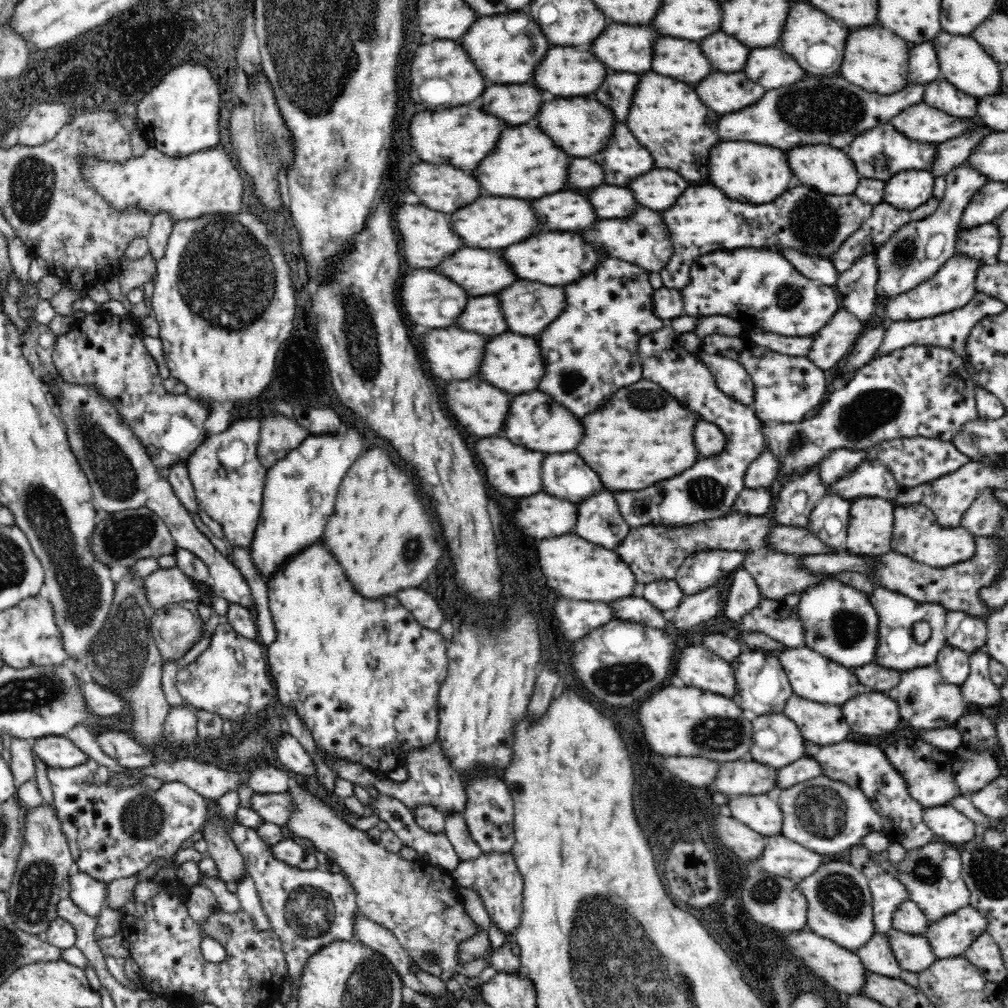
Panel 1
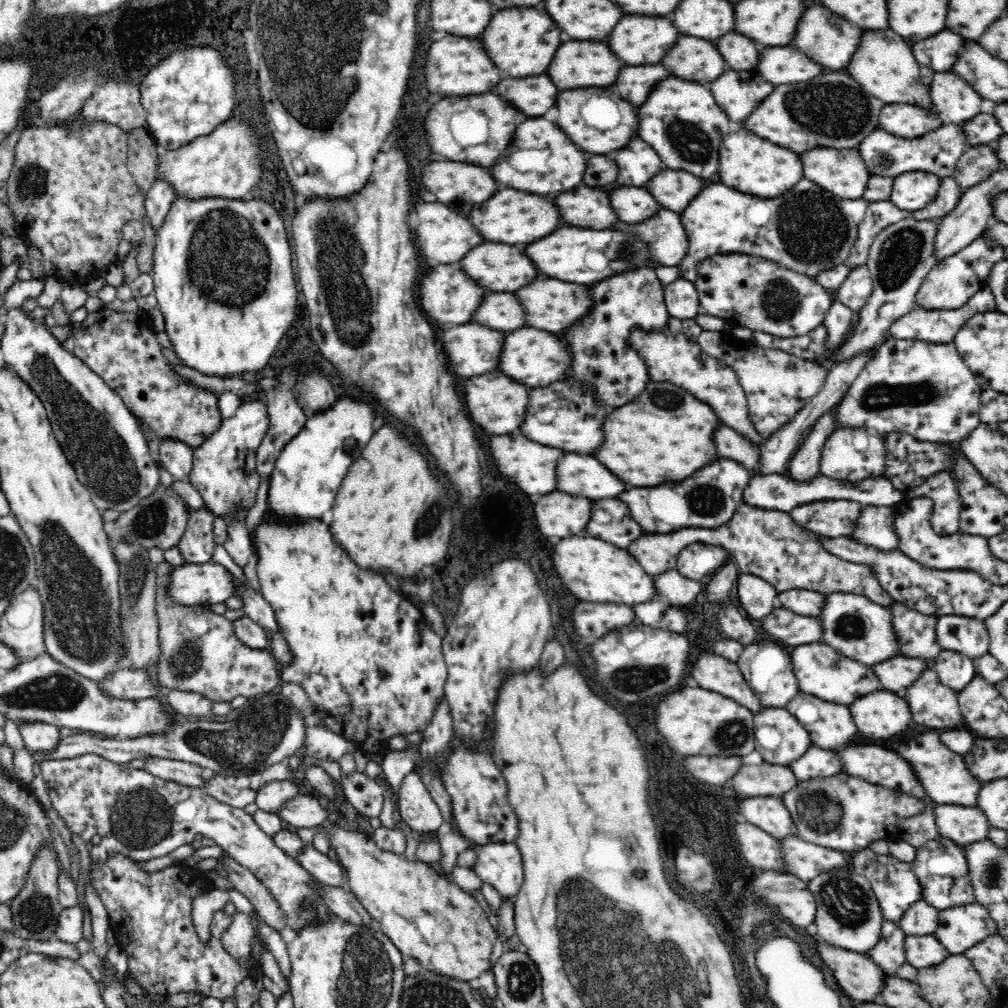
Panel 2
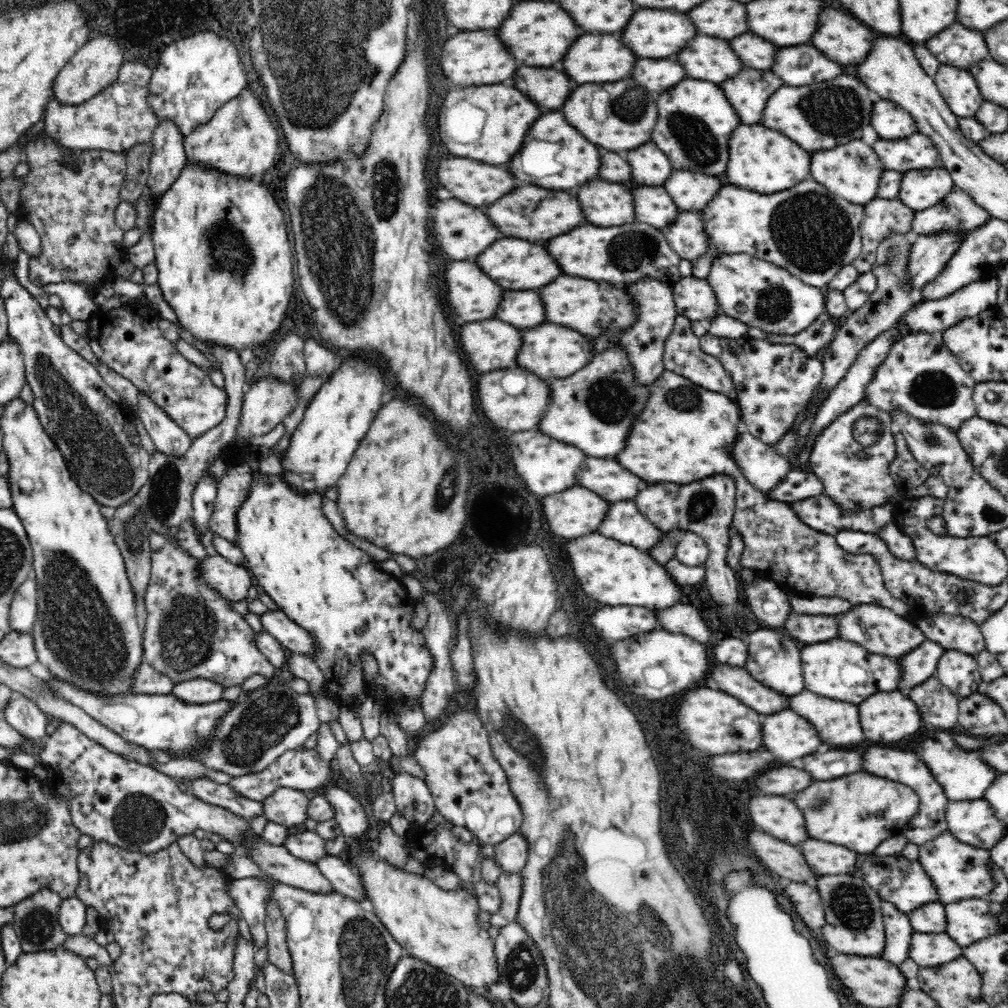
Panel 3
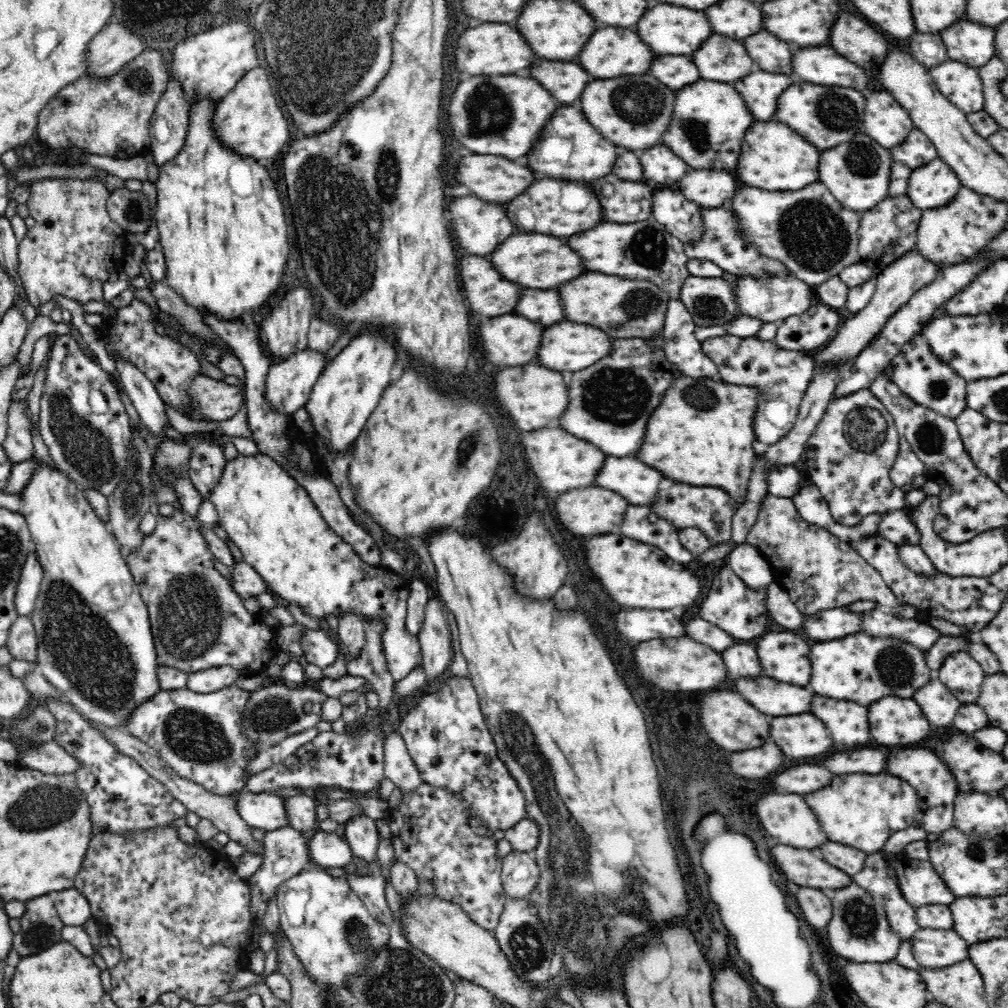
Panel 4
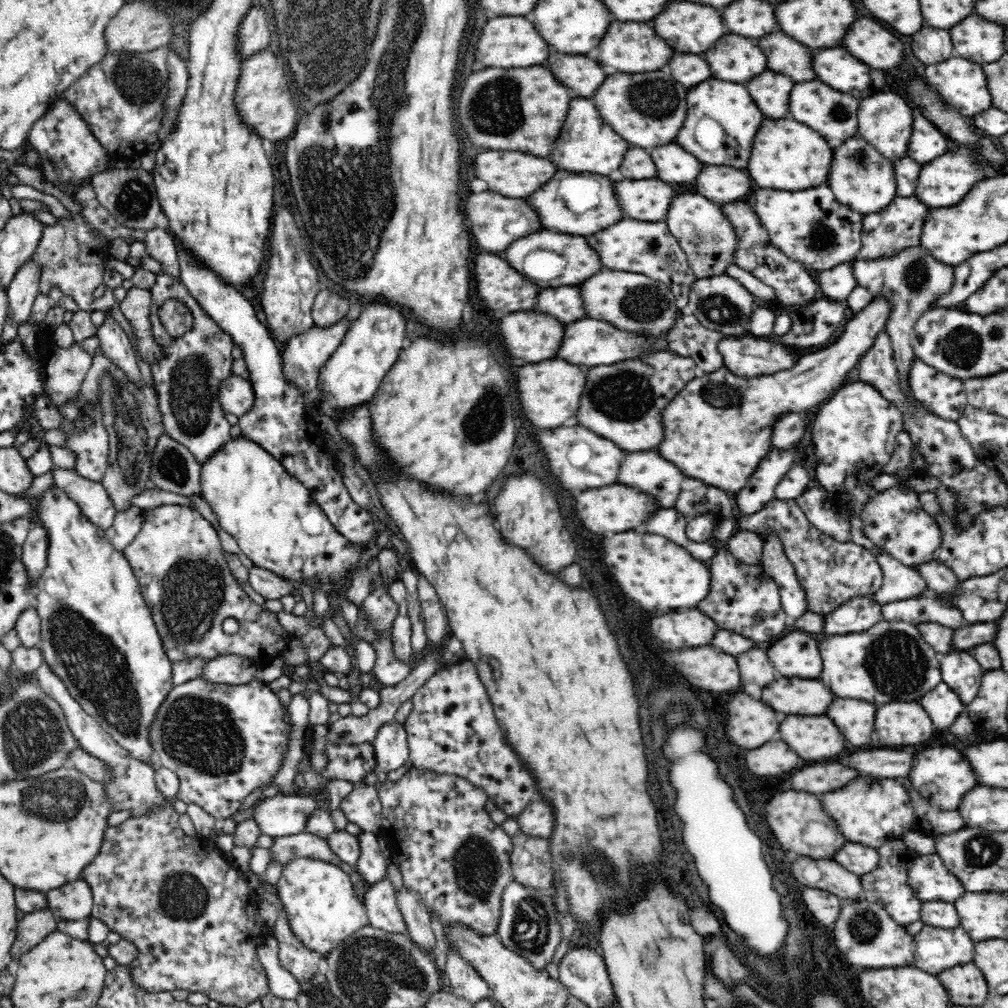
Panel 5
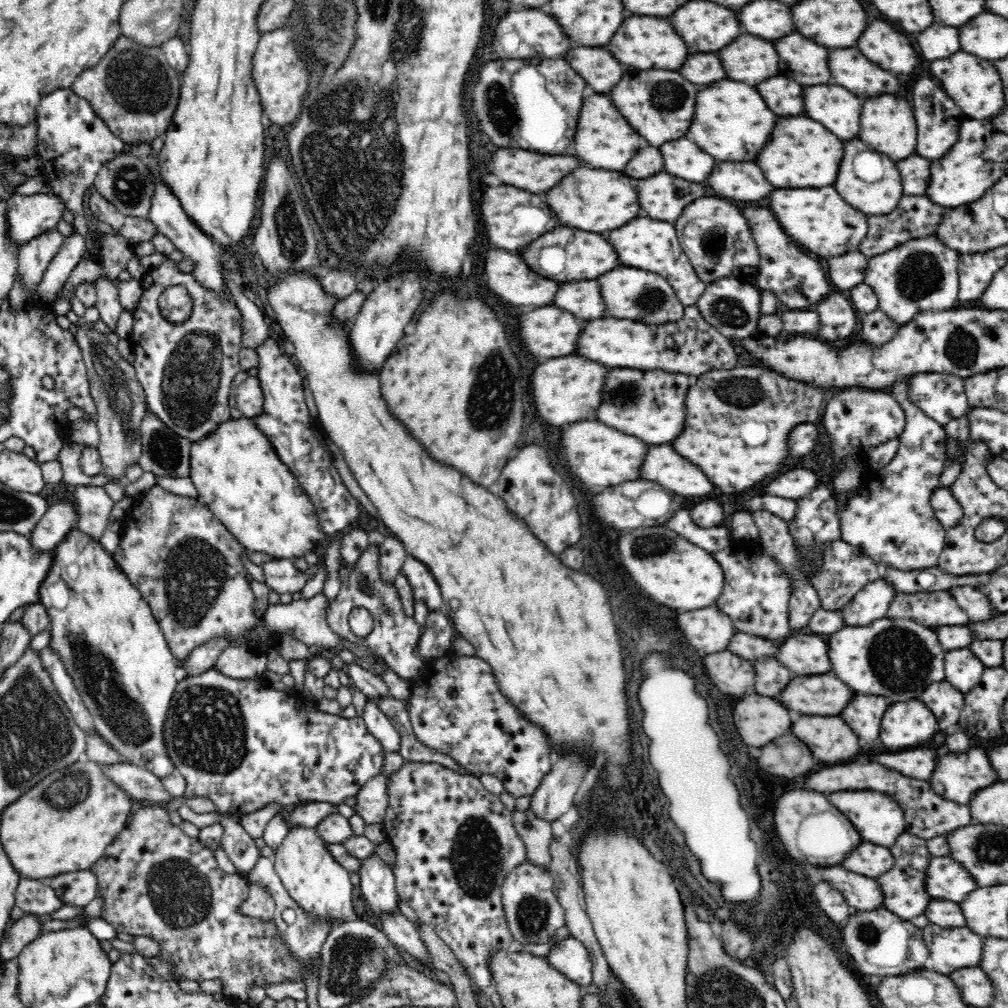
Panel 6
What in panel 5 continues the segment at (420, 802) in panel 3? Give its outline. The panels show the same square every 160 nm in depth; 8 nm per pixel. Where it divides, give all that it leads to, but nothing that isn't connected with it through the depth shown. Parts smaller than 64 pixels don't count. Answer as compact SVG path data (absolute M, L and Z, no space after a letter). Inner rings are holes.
M392 722L380 728L373 746L378 768L386 774L402 768L409 760L407 734L403 725L398 723Z

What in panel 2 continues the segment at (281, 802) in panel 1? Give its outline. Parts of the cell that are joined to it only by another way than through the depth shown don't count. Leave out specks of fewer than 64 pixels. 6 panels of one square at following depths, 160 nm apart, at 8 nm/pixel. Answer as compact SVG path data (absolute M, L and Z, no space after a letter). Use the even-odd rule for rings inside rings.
M298 794L284 802L272 813L298 829L318 827L326 821L326 810L320 806L318 799L304 794Z

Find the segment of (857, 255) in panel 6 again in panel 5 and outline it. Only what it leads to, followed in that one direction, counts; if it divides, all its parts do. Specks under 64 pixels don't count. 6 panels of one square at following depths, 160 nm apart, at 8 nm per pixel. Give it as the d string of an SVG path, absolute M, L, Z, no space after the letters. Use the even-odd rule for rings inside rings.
M844 263L834 268L816 274L821 297L830 301L847 300L852 289L857 286L852 277L850 263Z

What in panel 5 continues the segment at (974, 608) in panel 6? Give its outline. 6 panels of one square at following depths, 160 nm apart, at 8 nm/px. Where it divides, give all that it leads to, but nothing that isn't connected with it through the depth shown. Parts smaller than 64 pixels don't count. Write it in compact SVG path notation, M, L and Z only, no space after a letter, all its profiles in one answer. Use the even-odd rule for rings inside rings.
M935 559L931 562L912 566L912 568L919 576L922 576L928 591L940 593L940 595L955 596L953 593L957 592L960 581L946 565L938 563L938 560Z

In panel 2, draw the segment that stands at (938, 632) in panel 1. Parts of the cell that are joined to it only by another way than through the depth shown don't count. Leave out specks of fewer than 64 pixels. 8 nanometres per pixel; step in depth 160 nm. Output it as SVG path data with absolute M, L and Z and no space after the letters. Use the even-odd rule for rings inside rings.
M898 601L888 608L898 640L896 655L934 661L943 650L936 637L938 616L918 612Z

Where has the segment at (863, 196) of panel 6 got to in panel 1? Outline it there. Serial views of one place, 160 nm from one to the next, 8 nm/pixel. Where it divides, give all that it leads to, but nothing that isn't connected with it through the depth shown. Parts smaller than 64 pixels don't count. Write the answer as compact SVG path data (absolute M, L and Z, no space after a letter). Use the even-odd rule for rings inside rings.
M824 144L792 148L792 150L786 152L786 160L790 164L792 174L800 180L798 184L804 184L804 186L814 188L816 191L827 195L854 194L854 190L856 190L860 180L860 175L858 175L854 164L852 164L852 160L842 150L830 148L830 146L824 146Z

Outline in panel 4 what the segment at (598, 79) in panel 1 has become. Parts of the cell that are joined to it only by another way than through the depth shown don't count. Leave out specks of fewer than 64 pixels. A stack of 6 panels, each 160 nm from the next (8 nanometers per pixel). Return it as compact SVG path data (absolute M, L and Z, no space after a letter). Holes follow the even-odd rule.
M602 28L596 30L588 44L584 44L584 50L580 52L580 66L592 76L592 78L618 78L624 74L644 74L654 60L654 54L636 32L630 32L626 28Z

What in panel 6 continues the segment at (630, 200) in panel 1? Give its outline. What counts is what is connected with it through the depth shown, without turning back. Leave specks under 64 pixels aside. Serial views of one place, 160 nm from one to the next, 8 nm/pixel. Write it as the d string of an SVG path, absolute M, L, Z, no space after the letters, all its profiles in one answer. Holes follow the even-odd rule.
M712 196L698 198L692 204L688 204L674 222L676 234L679 235L679 243L688 261L700 280L706 284L724 277L750 281L756 279L758 274L760 255L758 255L756 243L752 239L752 233L750 233L743 212L726 200L712 198ZM696 219L698 219L698 236L695 239L684 237L686 226L694 224Z

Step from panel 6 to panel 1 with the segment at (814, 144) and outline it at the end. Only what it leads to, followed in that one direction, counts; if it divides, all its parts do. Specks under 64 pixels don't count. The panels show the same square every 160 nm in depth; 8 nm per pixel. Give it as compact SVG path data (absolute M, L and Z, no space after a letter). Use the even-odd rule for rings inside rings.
M720 142L720 144L716 144L716 148L712 148L712 152L710 152L708 178L728 198L753 205L766 204L770 200L776 200L794 182L782 150L768 148L764 144L752 144L752 142Z

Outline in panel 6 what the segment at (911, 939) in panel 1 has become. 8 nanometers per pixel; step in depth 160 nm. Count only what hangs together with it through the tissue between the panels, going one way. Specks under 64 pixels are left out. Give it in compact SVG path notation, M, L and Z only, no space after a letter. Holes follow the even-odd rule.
M929 922L921 929L928 949L926 968L949 975L960 968L979 966L984 938L971 928L942 928Z

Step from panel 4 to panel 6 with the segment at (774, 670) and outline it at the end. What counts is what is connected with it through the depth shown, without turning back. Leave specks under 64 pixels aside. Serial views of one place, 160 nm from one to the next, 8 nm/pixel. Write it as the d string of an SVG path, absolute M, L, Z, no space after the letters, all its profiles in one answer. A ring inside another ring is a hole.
M807 631L795 632L780 642L776 658L796 674L822 674L830 672L827 642Z

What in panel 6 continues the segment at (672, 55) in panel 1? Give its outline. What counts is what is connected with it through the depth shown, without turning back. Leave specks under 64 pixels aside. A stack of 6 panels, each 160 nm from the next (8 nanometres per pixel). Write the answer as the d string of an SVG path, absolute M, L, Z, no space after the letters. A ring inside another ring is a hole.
M742 34L738 40L722 48L718 58L728 78L752 86L778 72L778 54L774 46L752 34Z

